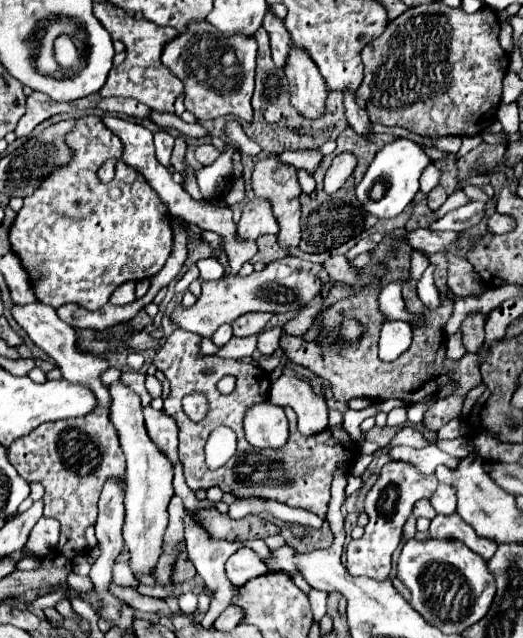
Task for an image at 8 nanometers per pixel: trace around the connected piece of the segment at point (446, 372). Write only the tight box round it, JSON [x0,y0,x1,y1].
[280,284,480,430]

